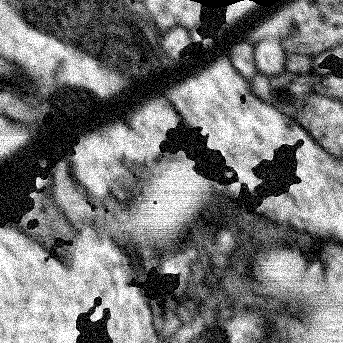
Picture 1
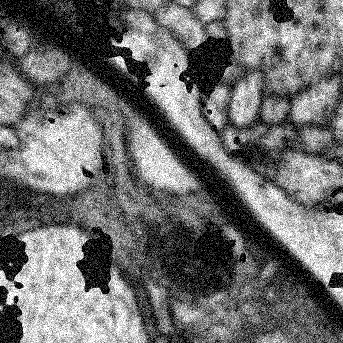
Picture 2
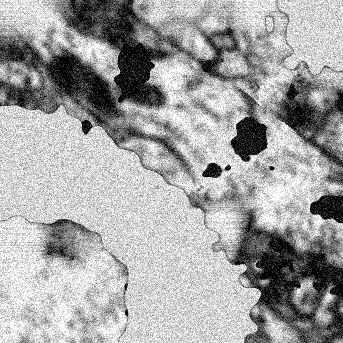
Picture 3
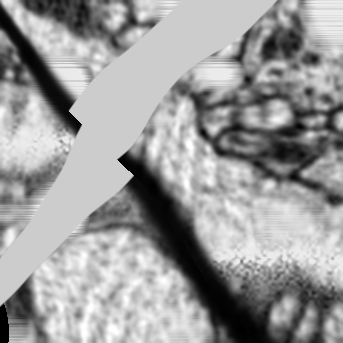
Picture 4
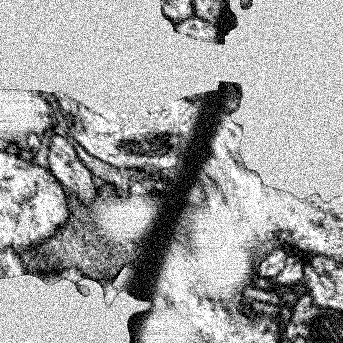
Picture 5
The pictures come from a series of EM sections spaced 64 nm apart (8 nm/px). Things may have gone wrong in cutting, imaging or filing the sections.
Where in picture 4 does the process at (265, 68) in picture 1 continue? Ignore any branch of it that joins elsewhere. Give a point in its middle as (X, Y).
(269, 116)

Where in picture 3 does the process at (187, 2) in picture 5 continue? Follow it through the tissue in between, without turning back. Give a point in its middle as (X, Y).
(151, 9)

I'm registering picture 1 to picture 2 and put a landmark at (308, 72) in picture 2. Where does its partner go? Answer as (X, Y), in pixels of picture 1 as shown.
(328, 41)

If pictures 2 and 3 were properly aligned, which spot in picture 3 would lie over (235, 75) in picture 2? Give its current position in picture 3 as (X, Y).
(248, 73)

